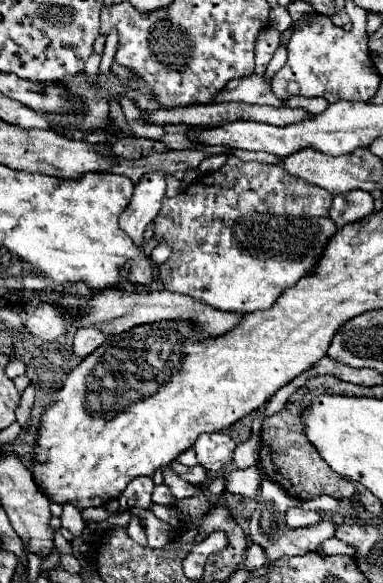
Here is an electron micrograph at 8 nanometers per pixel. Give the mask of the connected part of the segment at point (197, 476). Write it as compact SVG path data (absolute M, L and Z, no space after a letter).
M175 460L171 468L173 468L183 480L187 480L187 482L191 482L191 484L203 484L203 482L207 480L207 472L205 472L205 468L201 468L201 466L187 468L187 466L183 466L183 464L179 464L179 462Z

